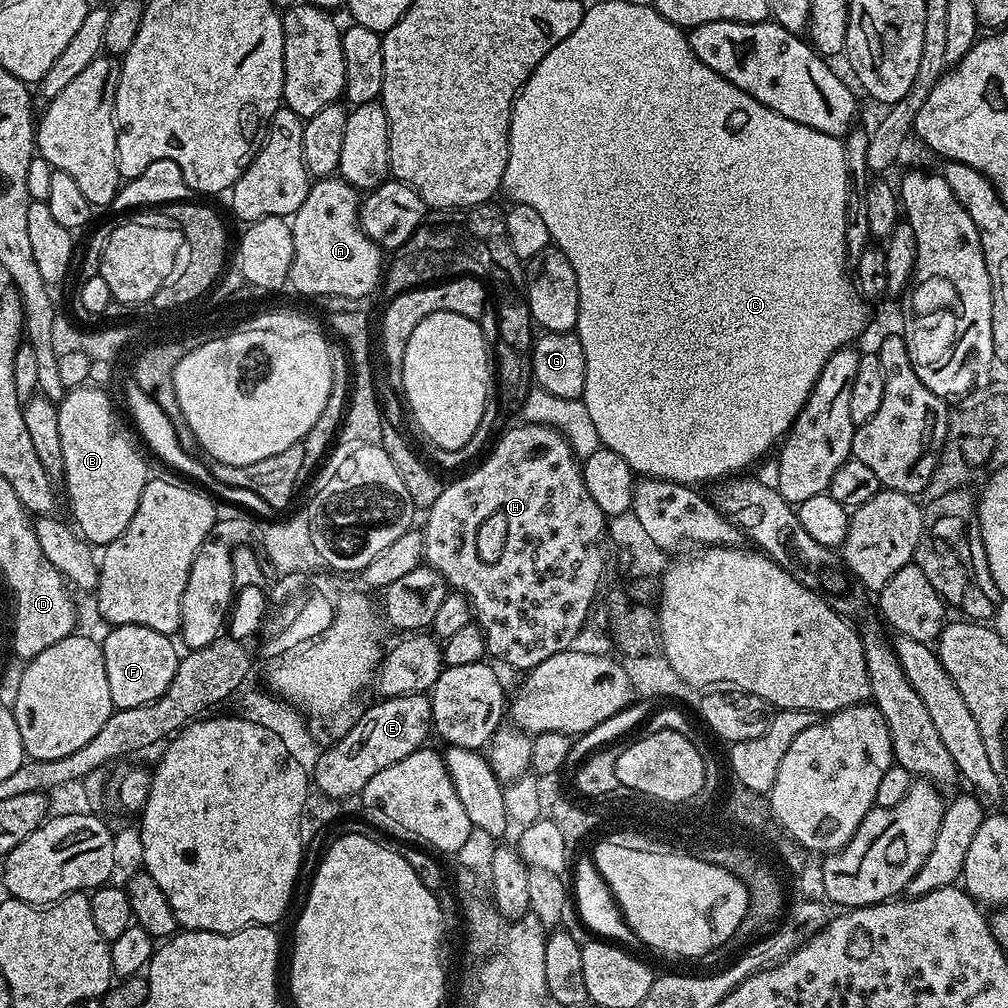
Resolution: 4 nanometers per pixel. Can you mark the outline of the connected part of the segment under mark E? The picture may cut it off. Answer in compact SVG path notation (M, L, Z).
M425 693L385 696L377 701L349 726L341 740L321 751L314 773L317 793L339 802L347 796L359 797L378 770L386 770L386 766L394 766L394 762L402 762L402 758L425 747L424 739L433 731L432 702Z

